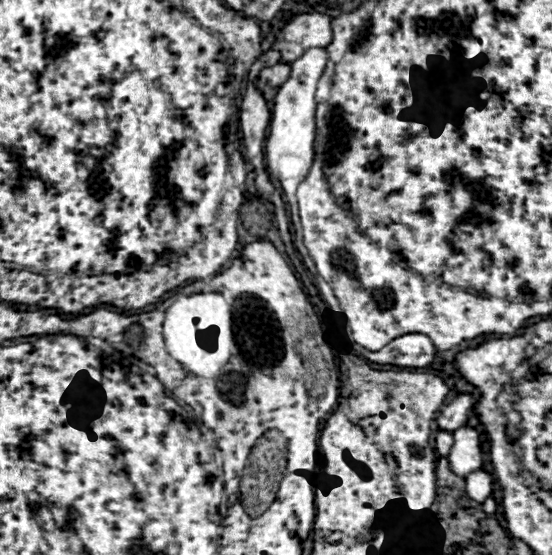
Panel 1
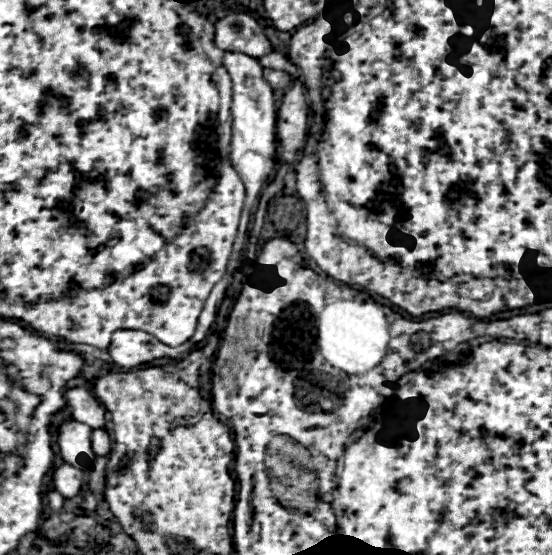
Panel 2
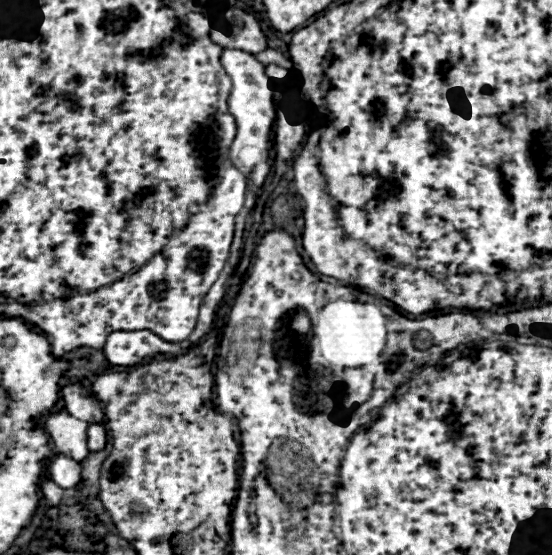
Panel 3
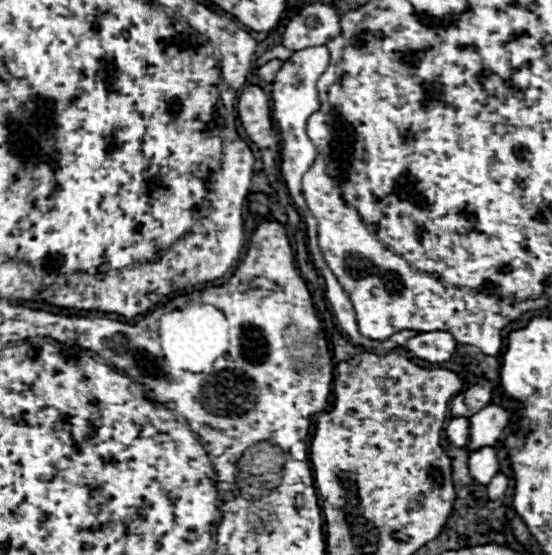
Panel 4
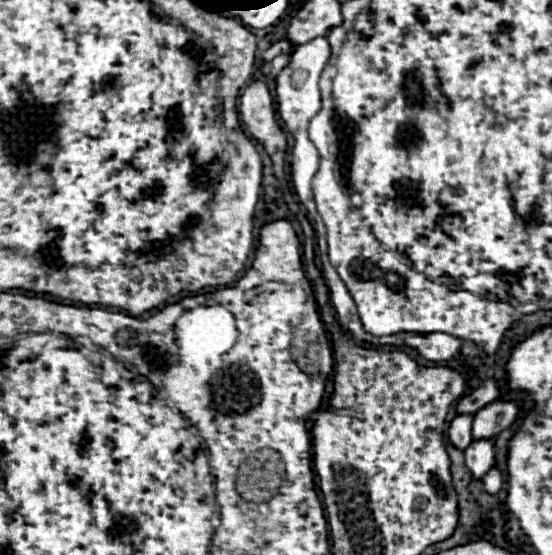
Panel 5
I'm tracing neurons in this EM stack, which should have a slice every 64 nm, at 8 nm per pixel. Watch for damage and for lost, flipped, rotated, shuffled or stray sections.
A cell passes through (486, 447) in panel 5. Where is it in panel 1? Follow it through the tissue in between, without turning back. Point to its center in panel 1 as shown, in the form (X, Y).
(480, 486)

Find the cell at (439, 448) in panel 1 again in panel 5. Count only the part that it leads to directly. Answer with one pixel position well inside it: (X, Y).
(460, 431)

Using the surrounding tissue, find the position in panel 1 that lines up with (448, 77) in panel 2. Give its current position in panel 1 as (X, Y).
(104, 75)

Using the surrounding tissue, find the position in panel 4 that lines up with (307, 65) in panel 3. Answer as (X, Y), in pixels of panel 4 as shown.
(239, 65)

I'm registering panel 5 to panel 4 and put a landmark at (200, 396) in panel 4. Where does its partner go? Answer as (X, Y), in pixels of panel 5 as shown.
(207, 393)

